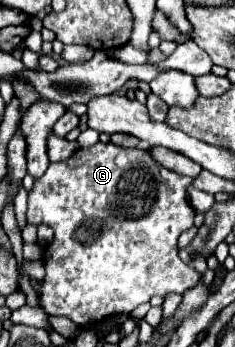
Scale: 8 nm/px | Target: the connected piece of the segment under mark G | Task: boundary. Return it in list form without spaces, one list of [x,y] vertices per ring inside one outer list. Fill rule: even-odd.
[[[96,143],[92,147],[86,149],[76,149],[72,153],[72,157],[68,157],[66,161],[58,161],[58,163],[50,163],[50,167],[46,169],[46,173],[34,183],[32,191],[28,193],[28,223],[32,225],[48,225],[54,229],[54,239],[52,243],[46,247],[44,253],[44,283],[40,289],[40,305],[48,315],[62,315],[72,319],[78,327],[88,327],[88,325],[96,325],[102,319],[114,317],[114,315],[130,315],[138,305],[148,303],[154,295],[162,295],[166,297],[168,293],[184,293],[184,289],[190,289],[190,285],[194,285],[194,281],[198,281],[200,273],[194,267],[188,267],[180,257],[178,257],[178,237],[182,231],[186,231],[188,227],[194,225],[194,209],[186,199],[186,183],[188,179],[184,179],[178,173],[172,173],[168,169],[164,169],[162,165],[158,165],[150,153],[146,153],[144,149],[122,149],[116,147],[112,143]]]

